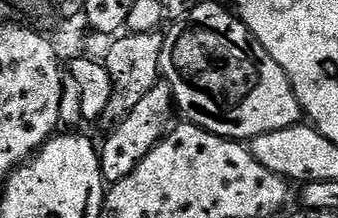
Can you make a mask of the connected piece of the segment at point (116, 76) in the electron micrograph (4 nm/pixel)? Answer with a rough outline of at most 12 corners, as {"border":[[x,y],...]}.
{"border":[[127,31],[108,44],[116,129],[160,84],[164,34]]}

